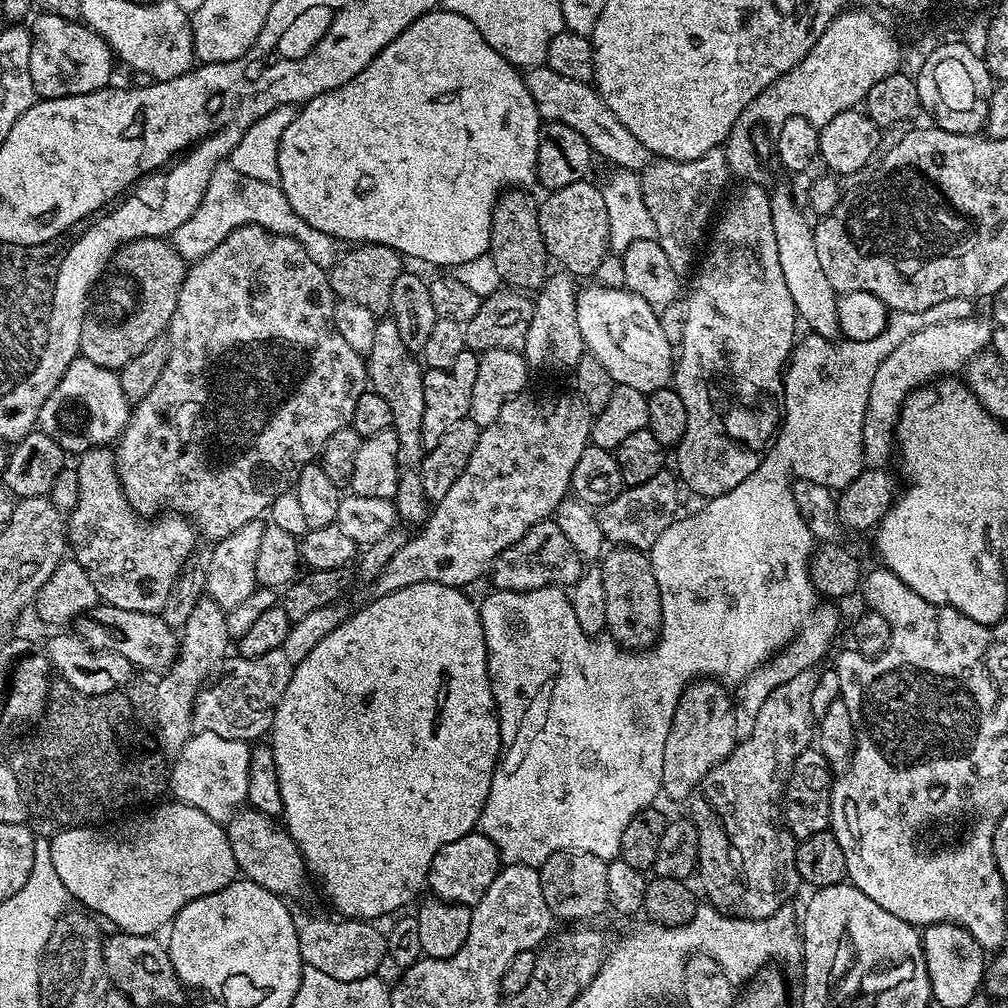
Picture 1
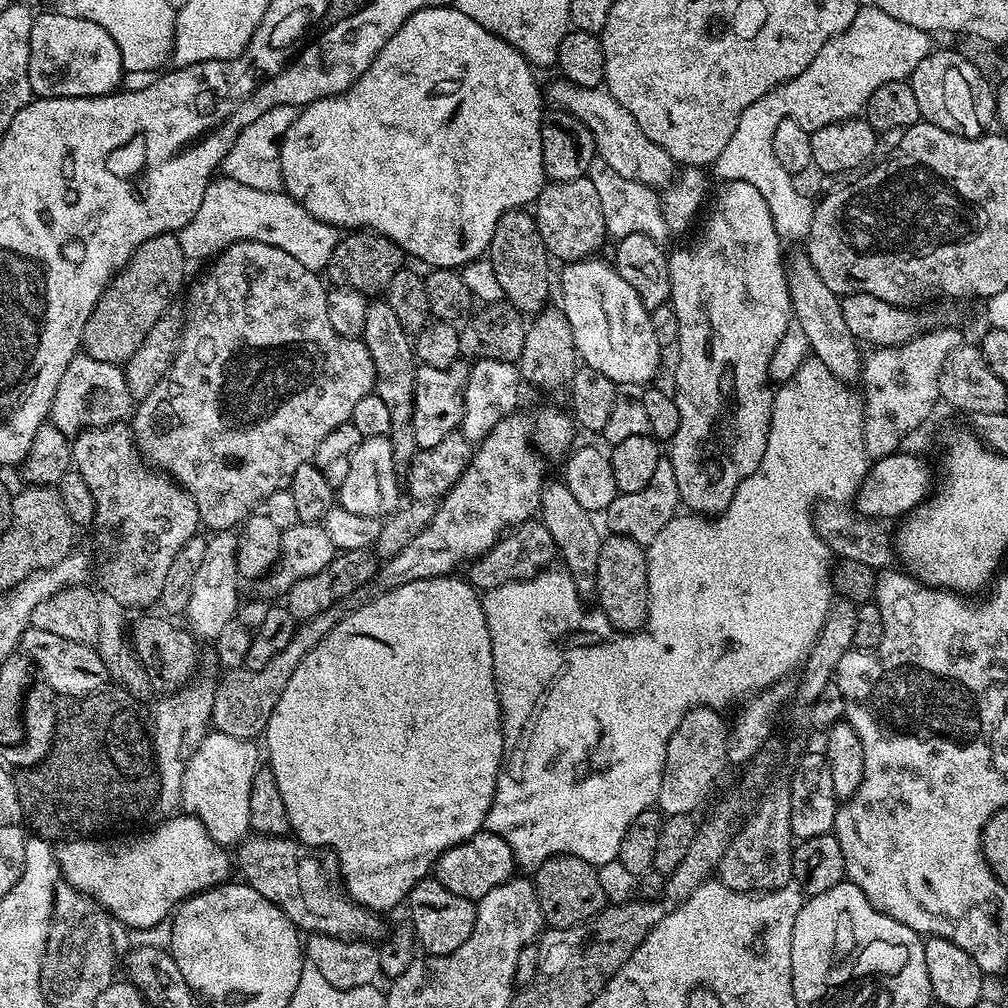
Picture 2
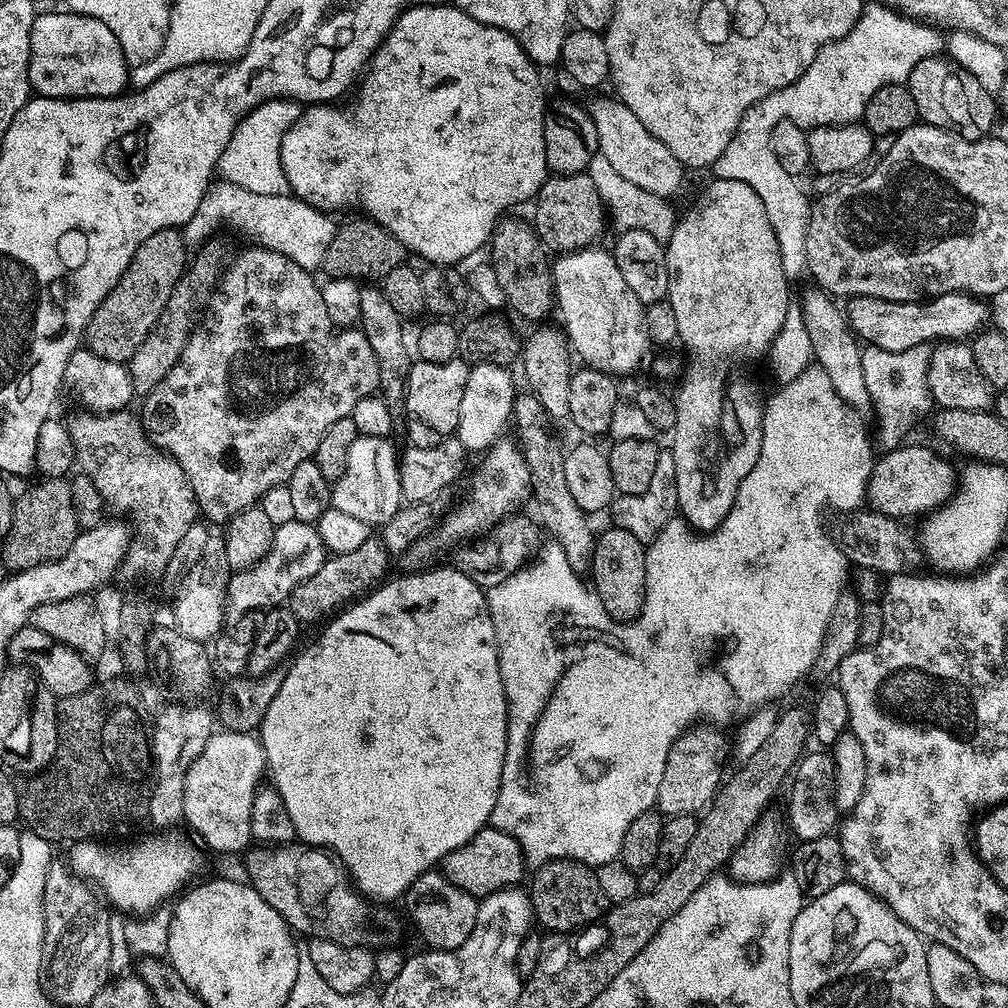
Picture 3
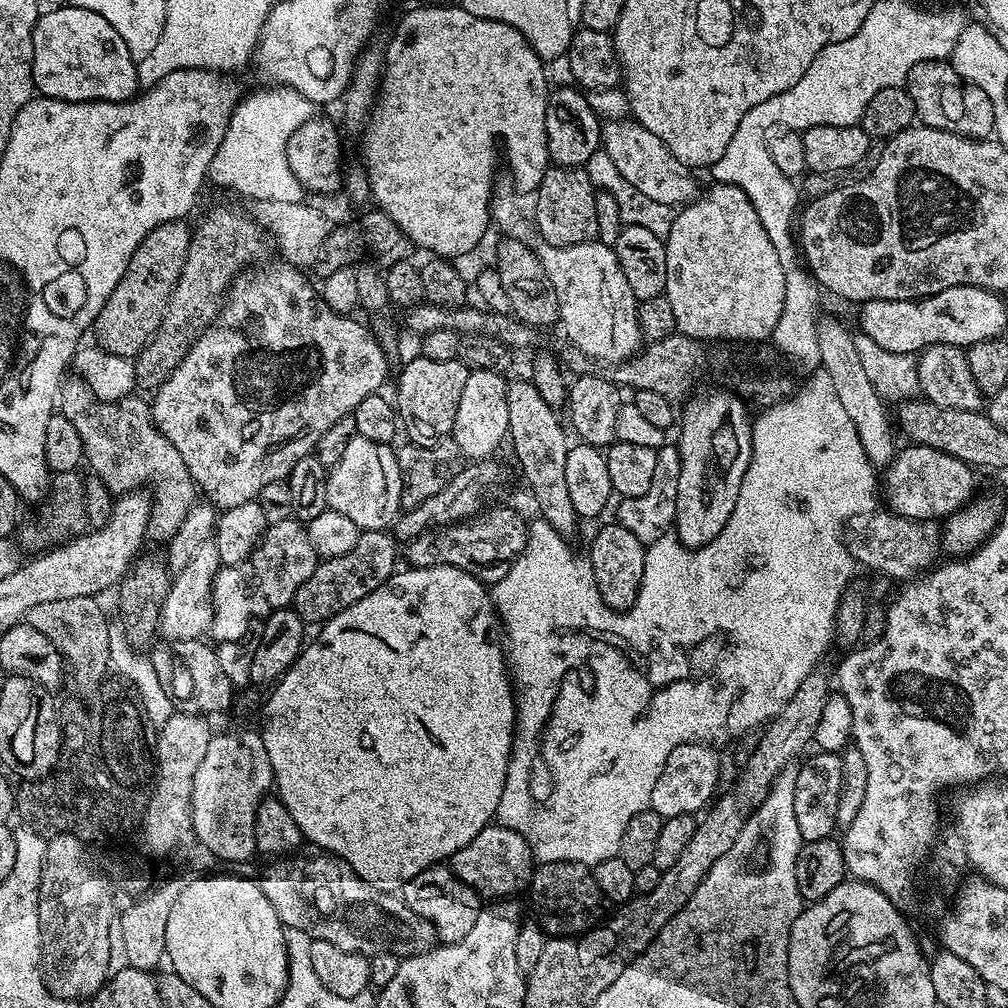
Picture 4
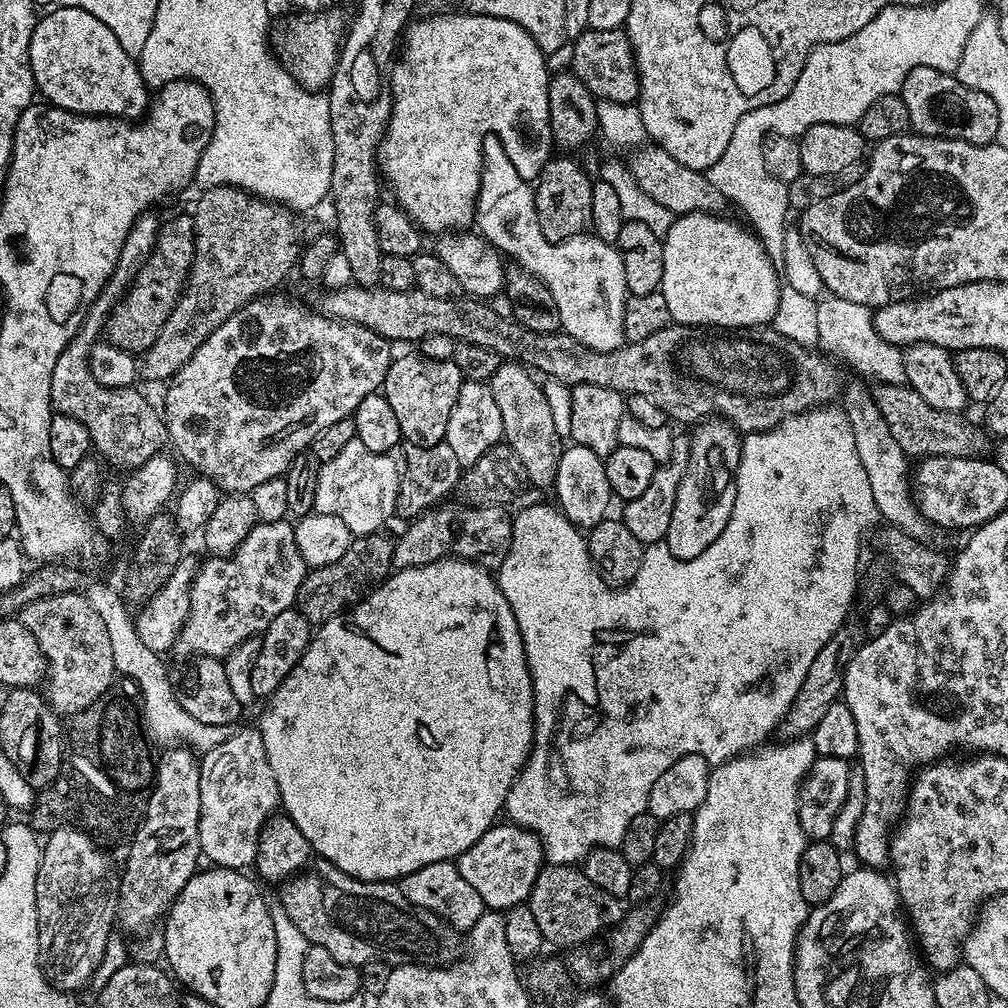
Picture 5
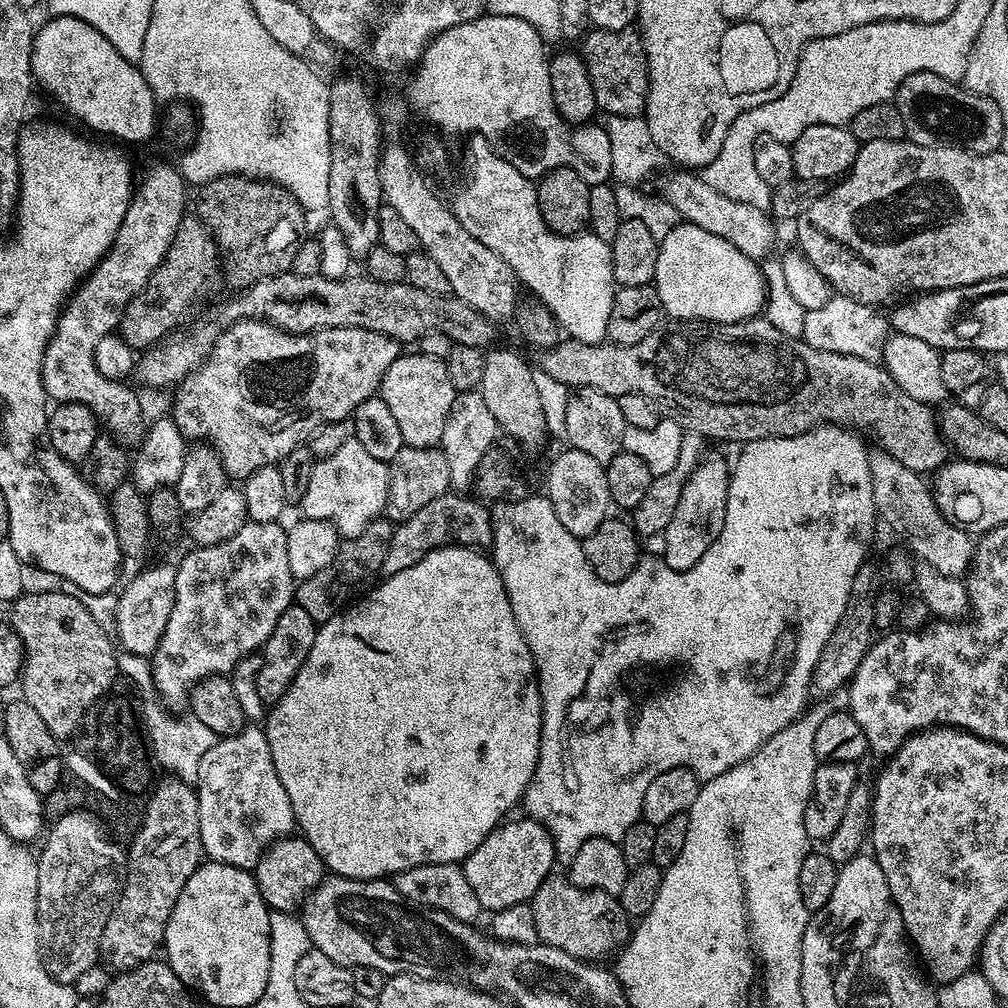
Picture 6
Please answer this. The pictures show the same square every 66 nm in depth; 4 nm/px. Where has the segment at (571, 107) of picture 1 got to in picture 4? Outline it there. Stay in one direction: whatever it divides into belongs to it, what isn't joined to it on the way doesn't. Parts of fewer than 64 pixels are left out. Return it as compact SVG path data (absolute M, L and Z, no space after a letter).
M608 122L602 128L602 150L612 156L614 166L626 178L626 182L633 184L637 190L642 190L654 202L662 202L673 206L683 206L697 199L696 180L693 169L687 168L658 138L650 134L640 124L635 122Z

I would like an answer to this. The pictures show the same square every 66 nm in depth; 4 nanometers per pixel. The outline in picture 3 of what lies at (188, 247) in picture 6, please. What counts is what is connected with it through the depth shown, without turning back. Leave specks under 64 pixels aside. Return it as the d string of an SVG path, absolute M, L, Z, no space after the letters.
M175 228L158 230L158 234L150 234L150 238L146 238L146 242L142 242L142 246L138 246L130 266L126 266L126 270L122 274L122 278L118 278L114 290L110 290L110 294L106 294L106 298L102 298L98 310L94 310L94 314L90 318L86 333L86 347L91 352L110 362L118 362L122 365L127 365L128 360L134 358L134 350L138 350L138 346L142 346L142 342L146 342L146 334L150 334L150 330L154 330L178 278L184 273L186 267L184 250L186 251L185 239Z

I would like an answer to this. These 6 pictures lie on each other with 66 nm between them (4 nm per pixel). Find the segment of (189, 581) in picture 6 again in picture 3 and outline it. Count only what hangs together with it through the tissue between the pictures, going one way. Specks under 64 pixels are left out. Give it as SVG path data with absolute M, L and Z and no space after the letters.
M301 520L275 525L272 529L272 541L268 543L264 556L249 568L241 568L231 573L228 588L226 584L227 611L259 613L261 610L281 607L294 590L294 586L318 574L325 559L326 549L313 525Z

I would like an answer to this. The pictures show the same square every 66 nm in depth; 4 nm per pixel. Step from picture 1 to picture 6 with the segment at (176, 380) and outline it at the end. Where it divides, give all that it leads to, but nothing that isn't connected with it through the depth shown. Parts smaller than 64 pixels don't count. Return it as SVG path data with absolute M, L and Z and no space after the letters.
M237 320L235 324L229 324L216 337L216 344L212 352L204 360L200 367L193 370L185 380L181 380L175 389L176 397L172 400L172 419L178 426L180 433L188 442L207 442L212 451L220 455L220 461L224 471L233 481L243 482L254 470L262 470L264 466L279 465L281 460L290 454L290 450L307 445L313 434L324 424L347 420L355 412L356 407L366 402L371 396L377 395L380 383L390 370L390 362L394 362L402 355L402 348L397 341L392 340L386 334L378 334L374 330L362 330L361 328L324 328L321 332L282 332L274 325L263 320Z

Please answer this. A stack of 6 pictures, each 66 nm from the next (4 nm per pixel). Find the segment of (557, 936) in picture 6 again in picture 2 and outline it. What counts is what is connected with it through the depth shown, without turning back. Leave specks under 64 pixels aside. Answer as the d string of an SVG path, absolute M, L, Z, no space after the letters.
M552 856L546 862L542 862L542 866L535 869L534 883L538 906L542 910L548 928L579 928L581 924L589 923L593 918L601 915L606 907L596 868L577 856Z

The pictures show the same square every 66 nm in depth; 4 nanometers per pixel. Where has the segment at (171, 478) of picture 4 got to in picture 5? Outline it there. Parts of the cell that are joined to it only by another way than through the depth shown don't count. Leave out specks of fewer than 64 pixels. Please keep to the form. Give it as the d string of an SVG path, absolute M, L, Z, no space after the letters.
M145 214L136 219L136 224L130 230L126 242L122 246L122 254L118 258L112 276L106 282L104 291L96 299L87 316L80 324L80 331L76 337L58 354L58 362L54 362L54 374L50 378L50 398L52 407L59 415L78 418L86 426L92 439L92 447L105 461L109 460L116 468L131 470L142 466L150 458L154 458L161 451L160 448L168 440L168 430L164 426L164 417L159 411L152 409L152 404L131 388L107 388L90 374L88 355L92 345L97 343L96 336L105 331L108 314L117 300L124 295L125 290L132 284L138 270L150 258L156 245L156 236L160 233L161 217Z

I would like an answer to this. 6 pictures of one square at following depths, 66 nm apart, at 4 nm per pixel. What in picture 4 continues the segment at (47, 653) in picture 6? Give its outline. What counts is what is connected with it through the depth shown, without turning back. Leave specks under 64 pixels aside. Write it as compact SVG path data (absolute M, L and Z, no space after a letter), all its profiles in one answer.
M93 597L58 598L54 602L42 602L28 612L26 623L34 626L38 634L46 634L48 641L60 651L63 663L72 667L73 674L82 683L96 686L109 675L110 620L106 612L98 608Z

